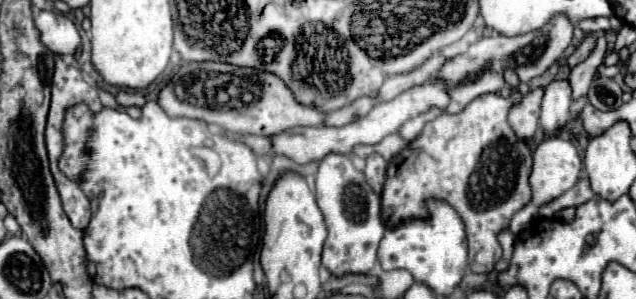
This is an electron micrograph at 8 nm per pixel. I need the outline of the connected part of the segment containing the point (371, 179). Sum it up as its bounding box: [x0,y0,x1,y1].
[365,154,387,194]

